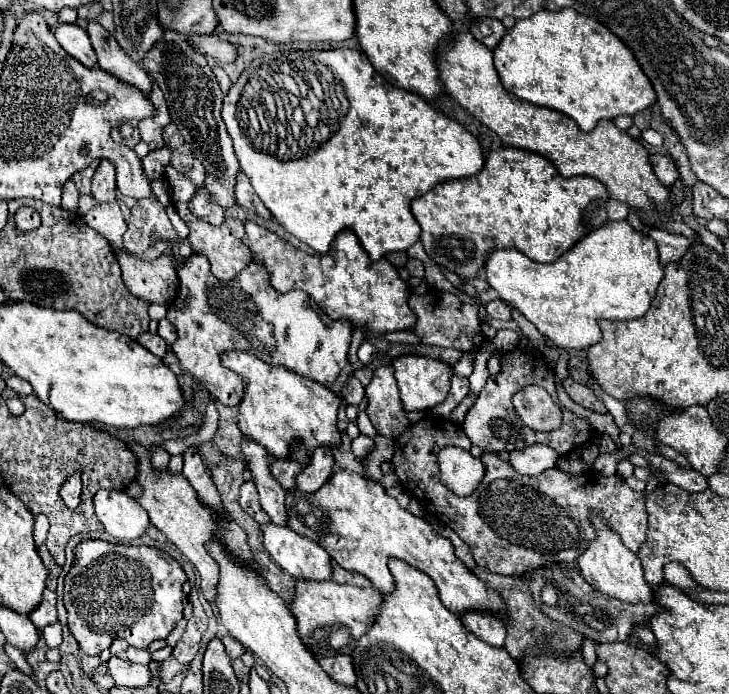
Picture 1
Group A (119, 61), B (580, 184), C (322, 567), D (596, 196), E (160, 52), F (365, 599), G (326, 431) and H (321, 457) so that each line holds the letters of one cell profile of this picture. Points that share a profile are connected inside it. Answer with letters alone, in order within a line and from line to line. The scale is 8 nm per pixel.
A
B D
C
E
F
G
H

